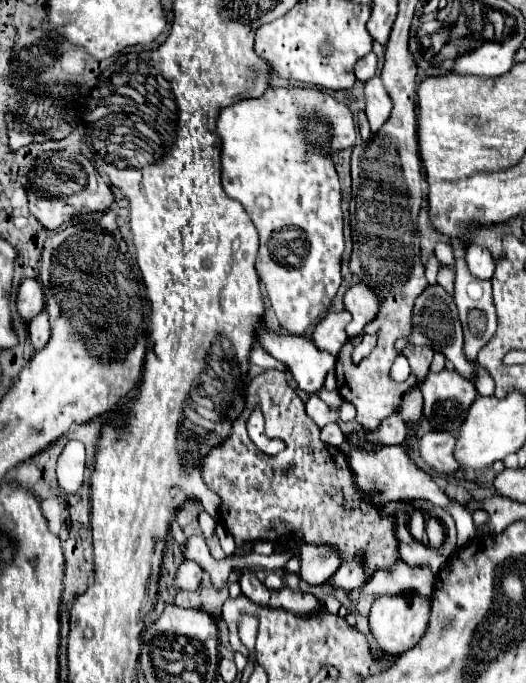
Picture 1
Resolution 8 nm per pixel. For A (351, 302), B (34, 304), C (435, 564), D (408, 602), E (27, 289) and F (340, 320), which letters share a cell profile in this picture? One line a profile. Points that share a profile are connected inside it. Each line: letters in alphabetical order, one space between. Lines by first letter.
A
B E
C
D
F

